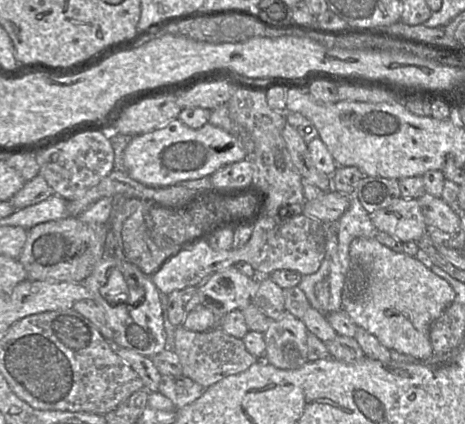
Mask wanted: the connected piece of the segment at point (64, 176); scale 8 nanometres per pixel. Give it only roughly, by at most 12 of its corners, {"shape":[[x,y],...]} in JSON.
{"shape":[[80,133],[35,154],[65,200],[114,170],[110,136]]}

